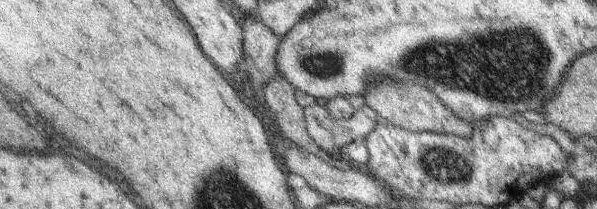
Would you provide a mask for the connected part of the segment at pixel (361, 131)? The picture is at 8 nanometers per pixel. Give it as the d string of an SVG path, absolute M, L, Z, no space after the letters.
M316 101L304 109L310 135L317 145L332 158L345 157L341 153L350 143L366 139L381 120L367 103L350 117L335 118L325 107L324 102Z

